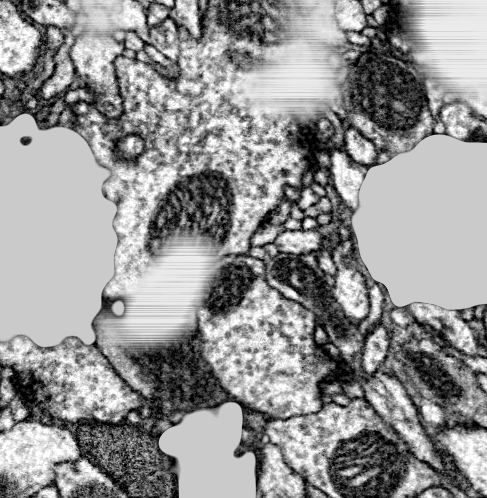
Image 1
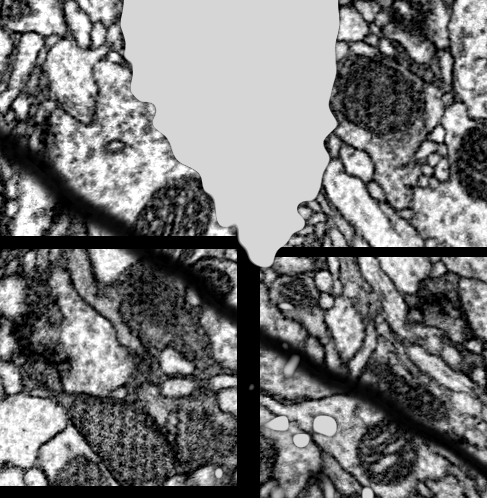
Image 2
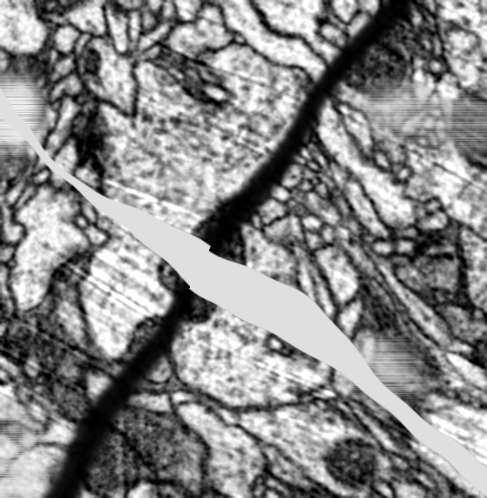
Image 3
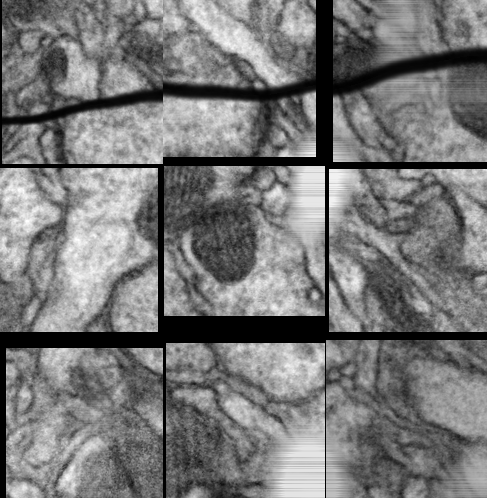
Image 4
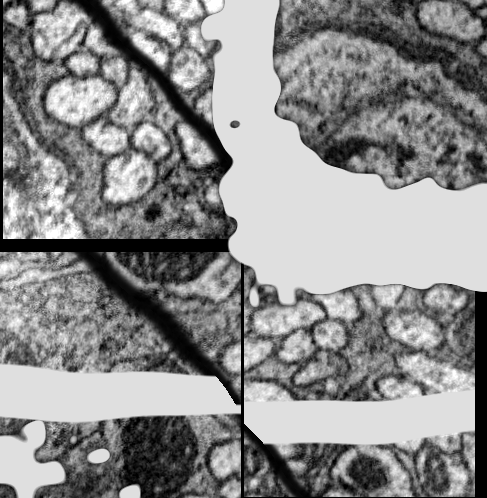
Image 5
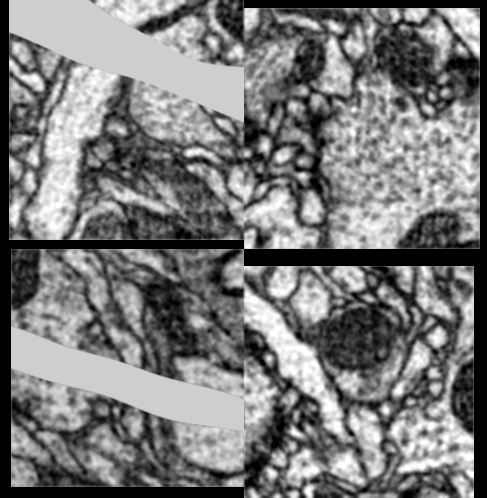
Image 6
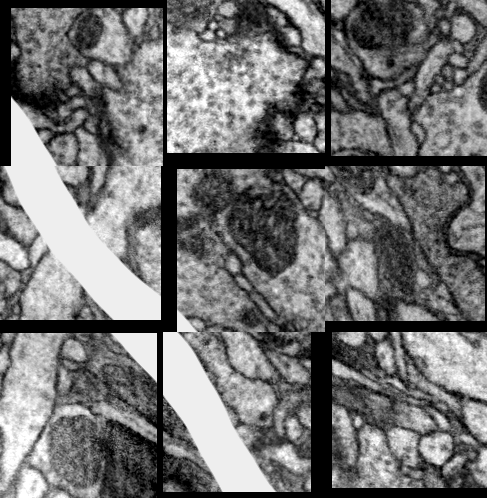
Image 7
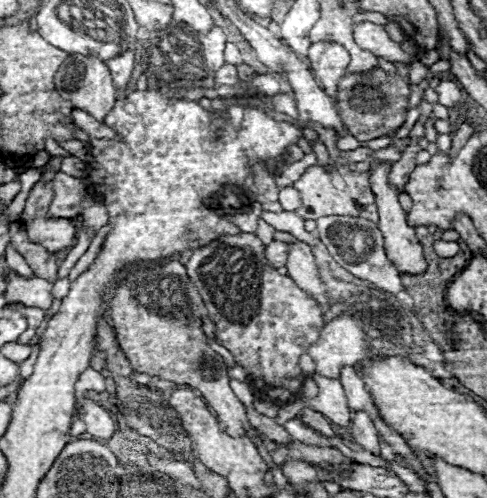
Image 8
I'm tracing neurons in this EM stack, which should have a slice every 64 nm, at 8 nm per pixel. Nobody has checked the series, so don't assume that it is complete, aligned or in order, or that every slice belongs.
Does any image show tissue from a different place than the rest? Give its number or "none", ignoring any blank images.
5

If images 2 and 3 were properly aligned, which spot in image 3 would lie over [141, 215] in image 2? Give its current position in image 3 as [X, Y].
[204, 215]

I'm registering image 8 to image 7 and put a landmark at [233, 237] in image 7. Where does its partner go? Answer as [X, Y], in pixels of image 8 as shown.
[202, 290]

